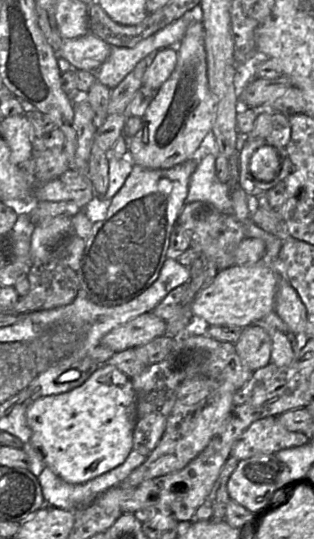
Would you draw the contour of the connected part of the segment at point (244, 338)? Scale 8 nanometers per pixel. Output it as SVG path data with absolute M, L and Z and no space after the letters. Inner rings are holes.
M257 324L243 328L239 340L234 345L243 364L253 372L265 367L270 362L271 338Z

